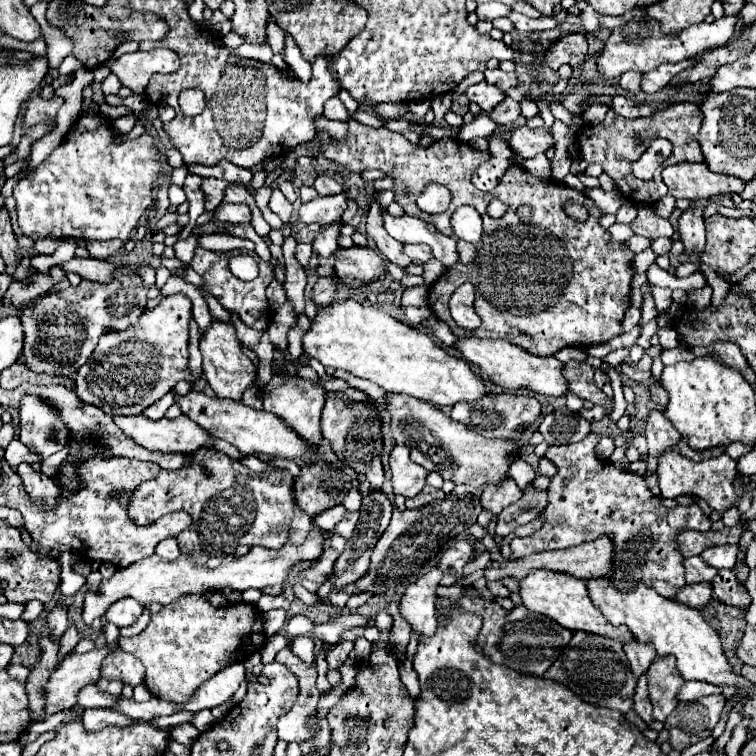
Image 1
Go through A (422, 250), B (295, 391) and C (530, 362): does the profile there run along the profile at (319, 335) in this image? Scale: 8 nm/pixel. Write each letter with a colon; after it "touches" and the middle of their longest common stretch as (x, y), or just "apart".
A: apart
B: apart
C: touches (469, 363)

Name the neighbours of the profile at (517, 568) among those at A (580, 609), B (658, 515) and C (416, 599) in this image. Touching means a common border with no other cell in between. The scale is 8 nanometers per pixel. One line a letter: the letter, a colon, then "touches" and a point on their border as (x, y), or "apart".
A: touches (554, 571)
B: touches (575, 545)
C: apart

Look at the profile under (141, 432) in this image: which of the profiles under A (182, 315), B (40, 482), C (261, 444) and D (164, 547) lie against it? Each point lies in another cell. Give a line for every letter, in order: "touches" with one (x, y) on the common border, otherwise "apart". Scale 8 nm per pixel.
A: touches (126, 415)
B: apart
C: touches (197, 425)
D: apart

